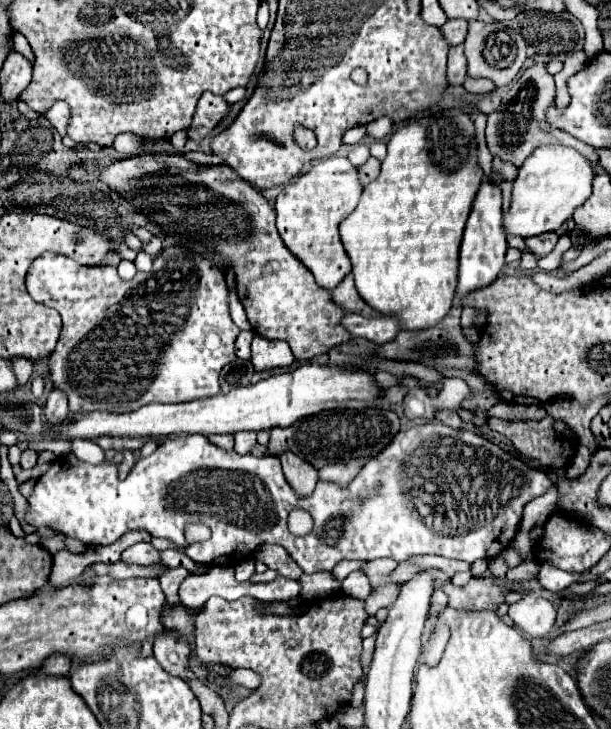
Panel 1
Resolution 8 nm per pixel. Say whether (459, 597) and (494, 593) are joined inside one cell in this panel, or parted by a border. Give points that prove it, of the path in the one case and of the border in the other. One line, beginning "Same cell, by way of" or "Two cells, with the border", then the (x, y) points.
Same cell, by way of (473, 592)

